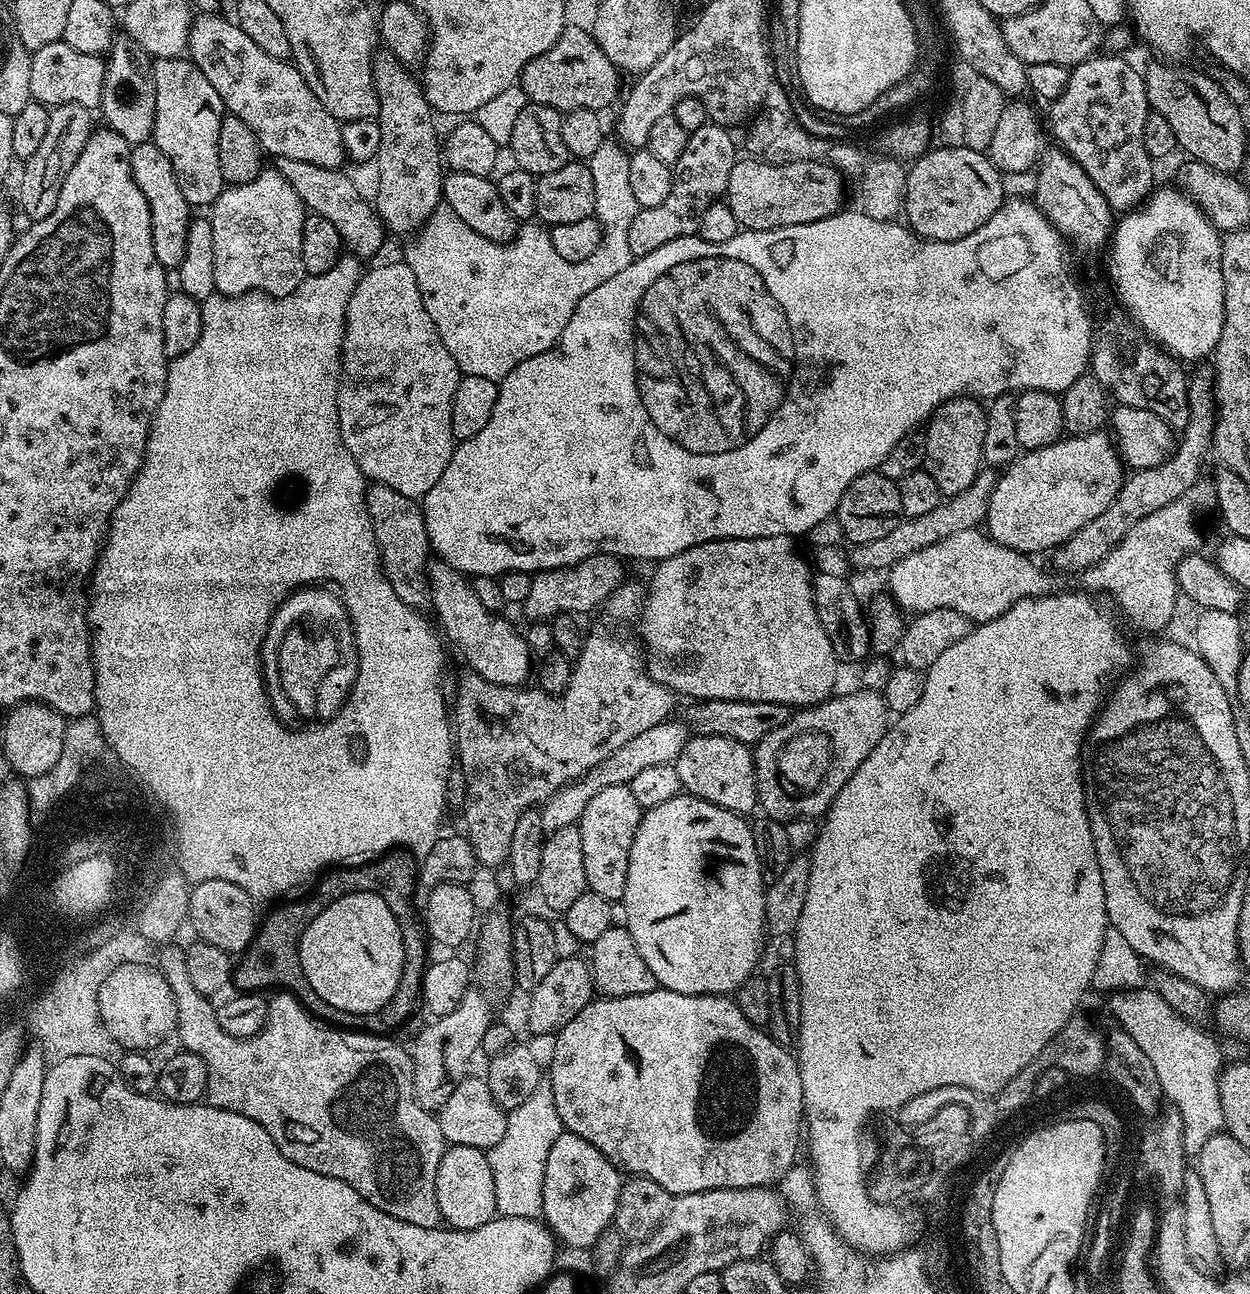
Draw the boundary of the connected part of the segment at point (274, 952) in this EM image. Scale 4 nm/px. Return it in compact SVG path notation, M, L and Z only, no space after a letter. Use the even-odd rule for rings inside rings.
M389 850L383 856L375 857L367 864L340 866L321 875L318 880L320 885L309 896L304 896L301 900L289 899L284 902L289 902L289 904L281 903L276 906L281 906L281 908L274 909L265 920L263 917L259 921L256 936L234 964L234 984L240 987L237 989L244 994L256 994L264 990L260 988L287 990L313 1016L333 1026L373 1034L395 1033L395 1028L402 1027L415 1014L416 1007L418 1009L421 1007L424 969L426 961L429 959L428 952L424 949L426 933L422 927L421 917L418 915L417 905L414 903L417 871L418 860L411 852ZM355 892L379 892L380 897L386 902L386 906L390 906L394 918L398 918L398 930L402 930L402 942L404 943L404 977L398 982L398 990L394 990L394 998L390 998L390 1002L386 1002L386 1006L381 1012L371 1012L370 1014L350 1014L322 1002L322 998L318 998L318 994L314 994L314 990L306 982L300 961L300 939L306 926L310 926L310 922L314 922L314 918L318 918L318 914L322 914L322 910L326 906L330 906L330 902Z

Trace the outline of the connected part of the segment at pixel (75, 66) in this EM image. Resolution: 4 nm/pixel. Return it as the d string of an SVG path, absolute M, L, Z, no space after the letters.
M64 39L50 42L50 46L42 46L42 50L31 53L30 62L30 94L39 104L55 106L57 104L77 104L90 110L99 109L104 85L104 56L82 54L82 50L74 50Z

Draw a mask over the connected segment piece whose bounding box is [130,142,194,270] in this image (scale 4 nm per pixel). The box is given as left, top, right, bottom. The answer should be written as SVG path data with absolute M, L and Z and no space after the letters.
M154 142L135 145L130 152L130 166L134 182L138 182L138 190L142 190L150 208L154 258L158 258L165 270L179 269L182 258L186 258L186 230L194 218L194 212L186 198L182 198L174 166L170 166L170 158L166 158Z

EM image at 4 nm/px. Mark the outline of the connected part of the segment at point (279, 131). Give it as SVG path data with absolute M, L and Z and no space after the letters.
M224 14L197 15L188 31L187 55L198 66L198 70L206 74L210 86L218 90L218 98L222 98L225 109L231 115L242 118L242 122L246 122L246 126L254 130L254 138L258 138L261 149L269 157L298 158L298 162L314 162L314 166L327 168L340 168L345 163L344 148L340 144L341 121L336 120L334 114L326 110L326 106L322 106L318 94L310 90L306 78L302 78L295 64L288 60L270 58L270 54L266 54L266 50L261 50L259 46L254 46L254 41L229 17L227 20Z

